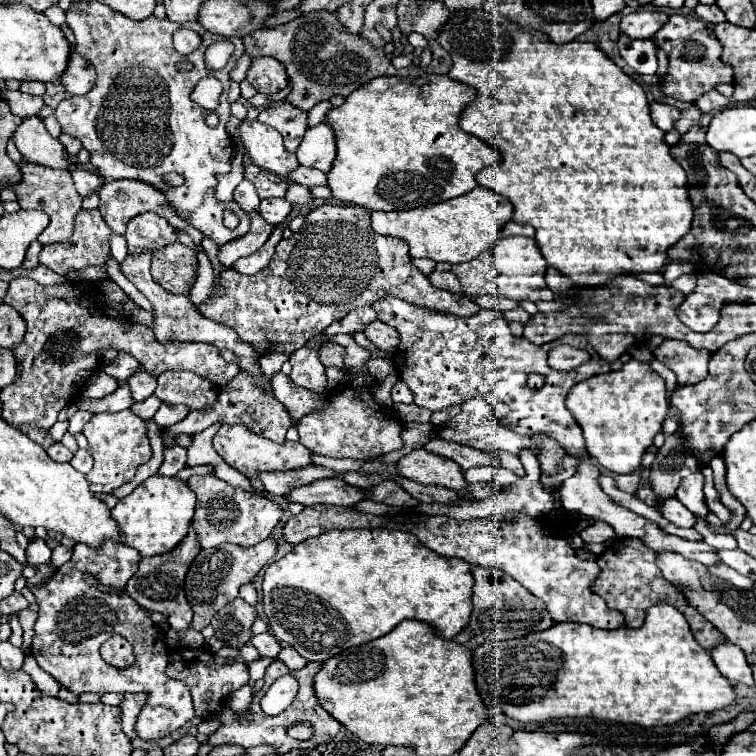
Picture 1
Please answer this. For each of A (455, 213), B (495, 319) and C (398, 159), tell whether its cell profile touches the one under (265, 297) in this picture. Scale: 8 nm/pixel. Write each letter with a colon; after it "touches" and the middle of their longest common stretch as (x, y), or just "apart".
A: touches (389, 235)
B: touches (427, 306)
C: touches (360, 206)

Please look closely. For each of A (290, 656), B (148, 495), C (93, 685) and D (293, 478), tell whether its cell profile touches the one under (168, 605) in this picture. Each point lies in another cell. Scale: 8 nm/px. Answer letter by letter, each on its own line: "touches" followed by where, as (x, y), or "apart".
A: apart
B: touches (172, 548)
C: touches (137, 602)
D: apart

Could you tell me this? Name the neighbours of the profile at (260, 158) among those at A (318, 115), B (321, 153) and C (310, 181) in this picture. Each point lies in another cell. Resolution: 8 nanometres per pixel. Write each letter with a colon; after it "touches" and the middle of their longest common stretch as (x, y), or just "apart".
A: apart
B: touches (297, 158)
C: touches (291, 172)

